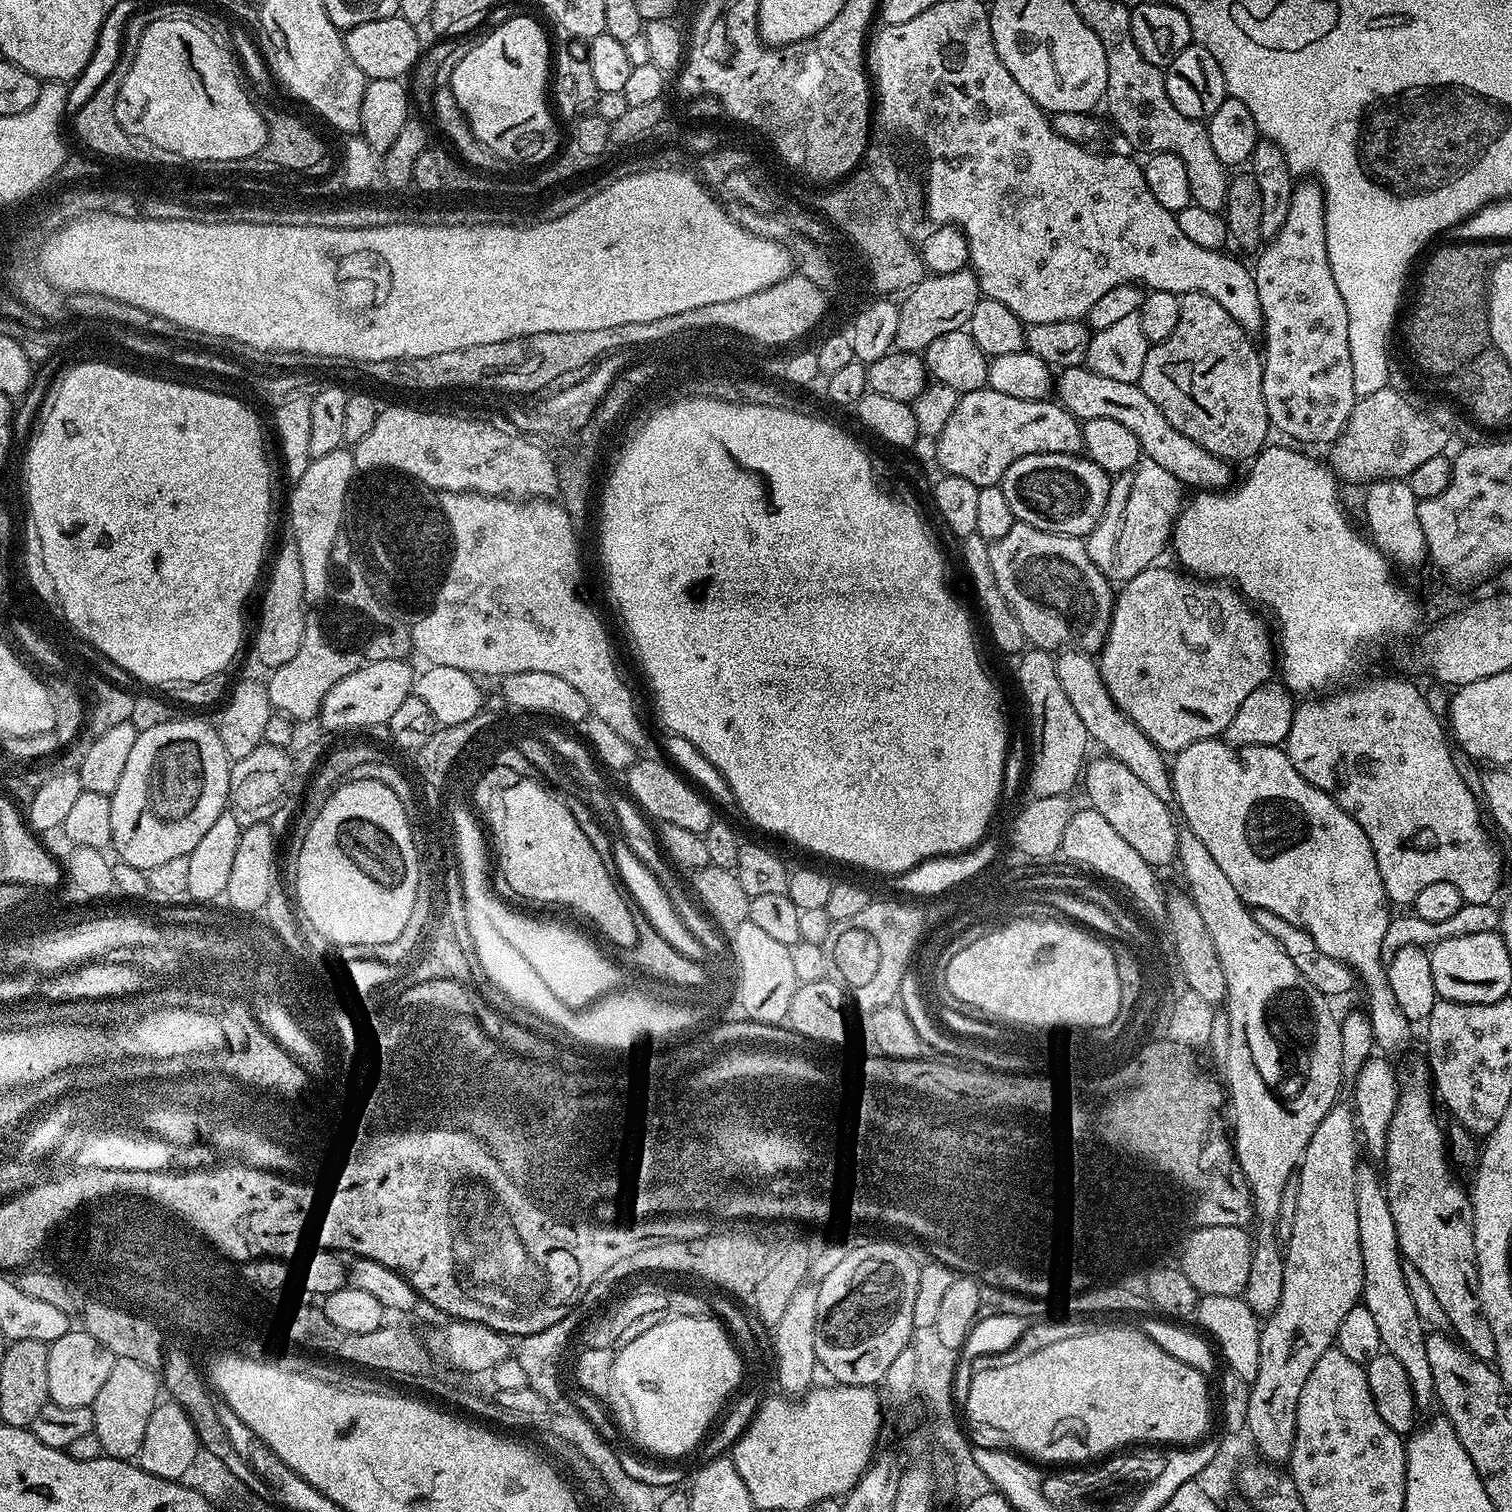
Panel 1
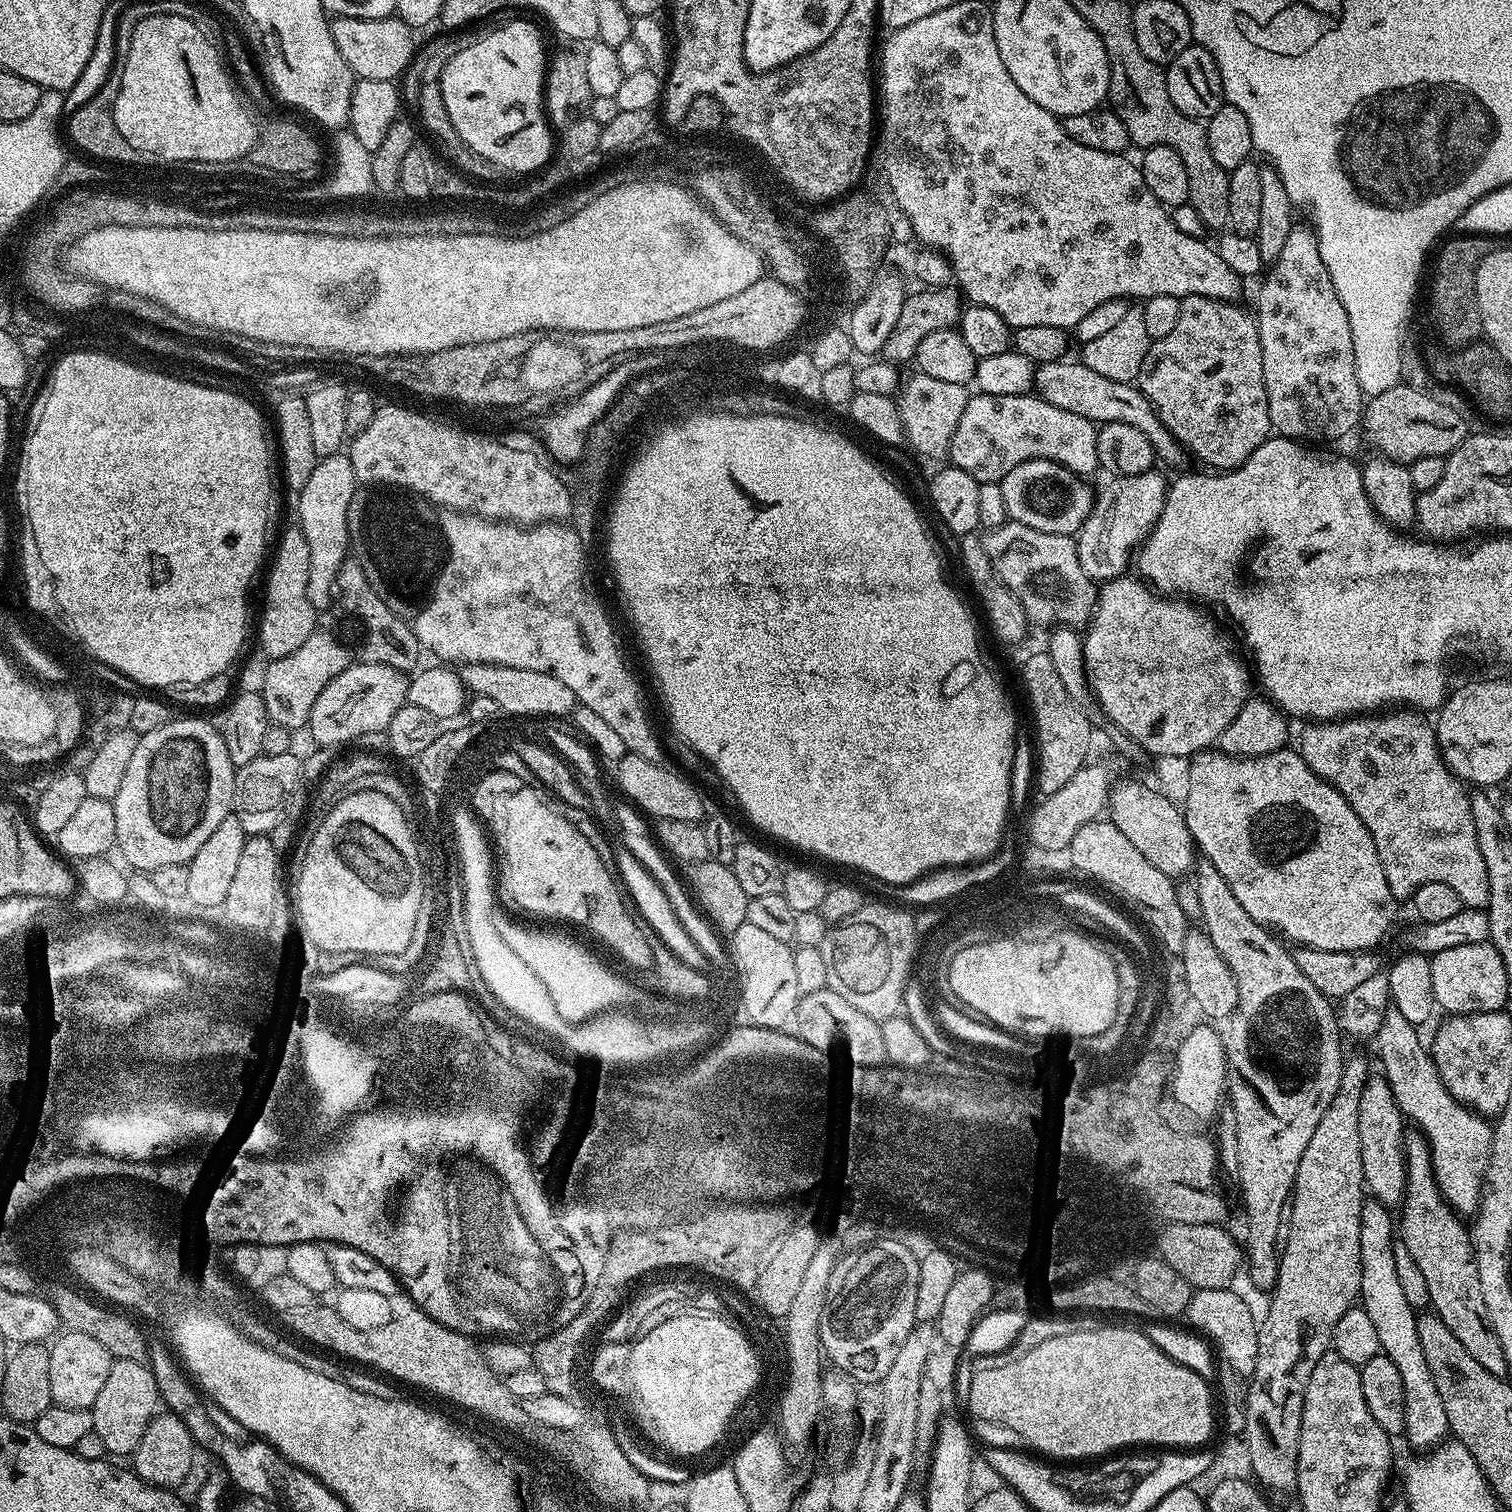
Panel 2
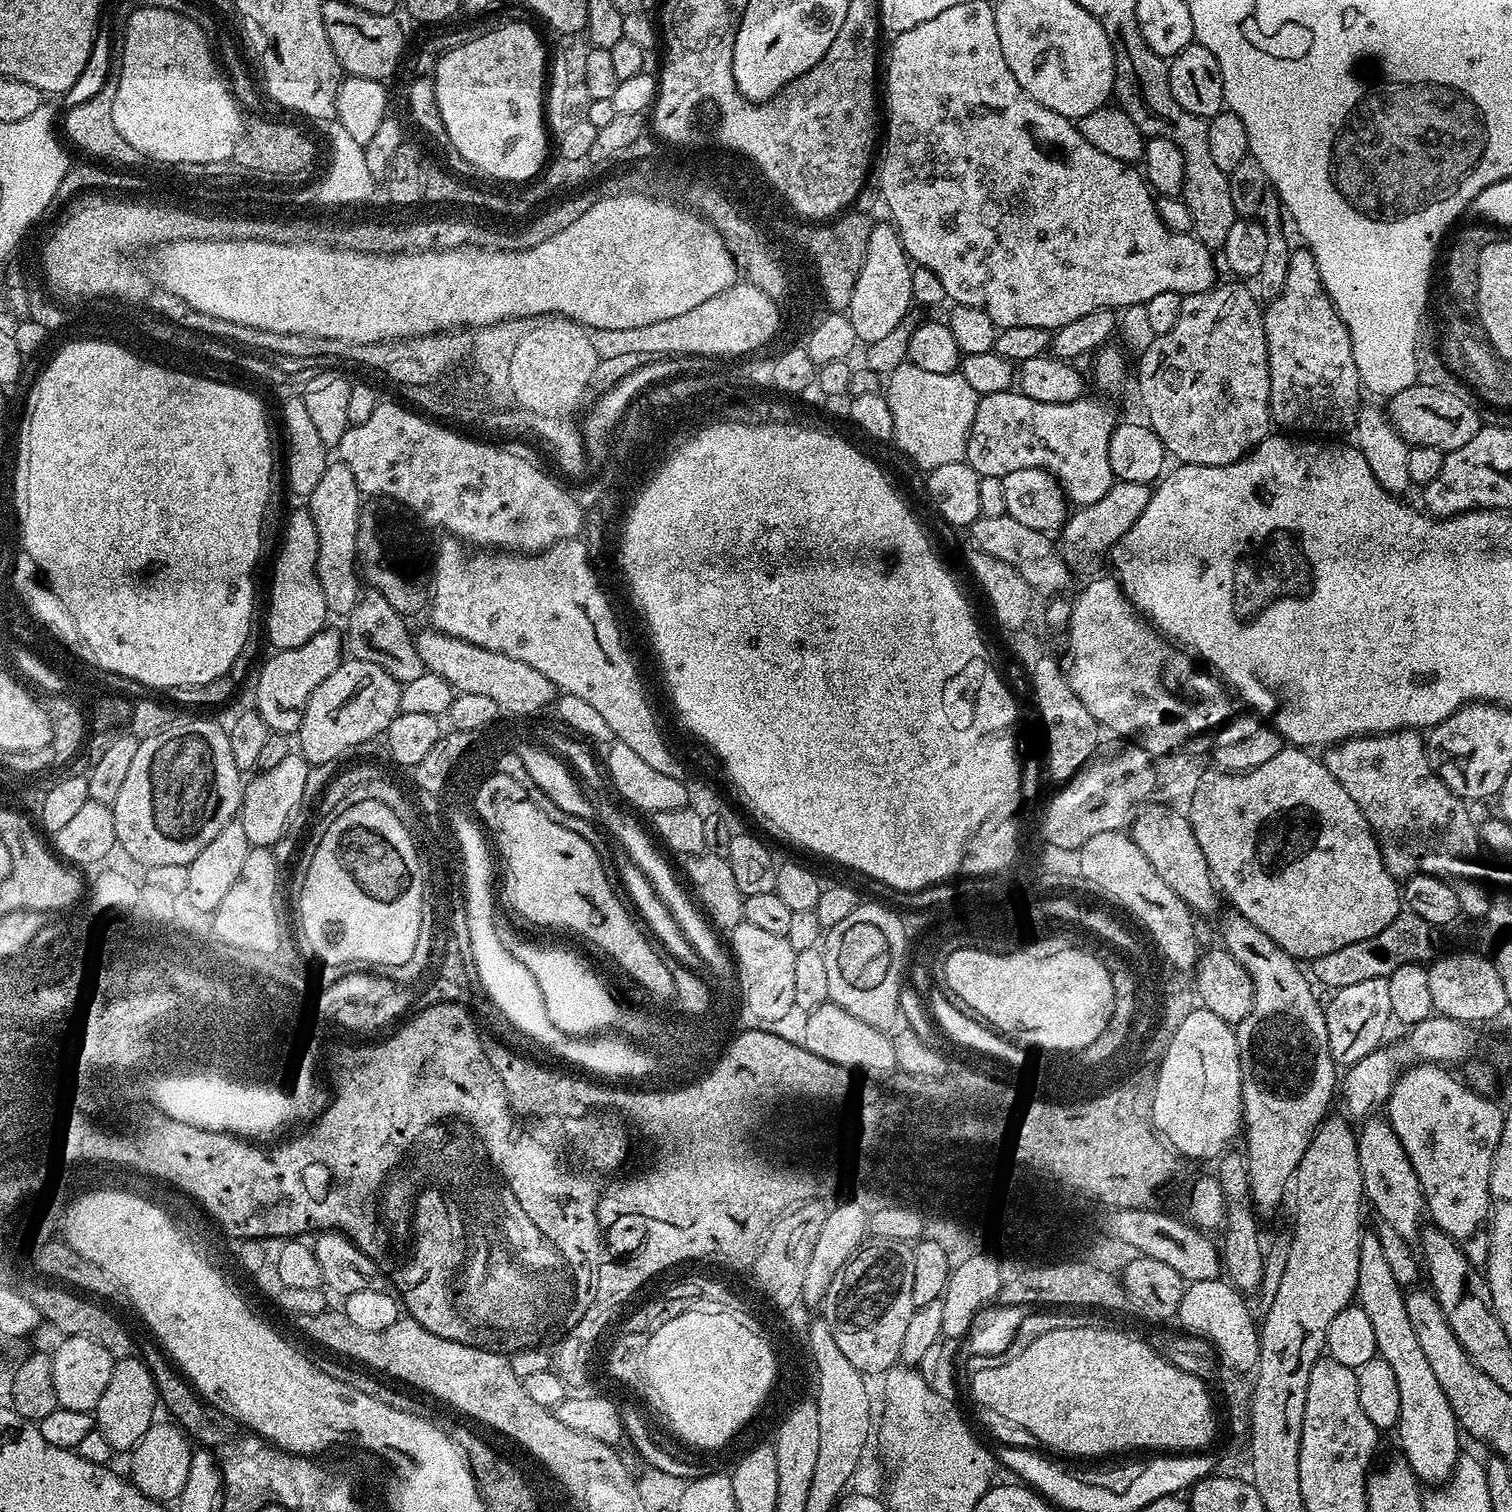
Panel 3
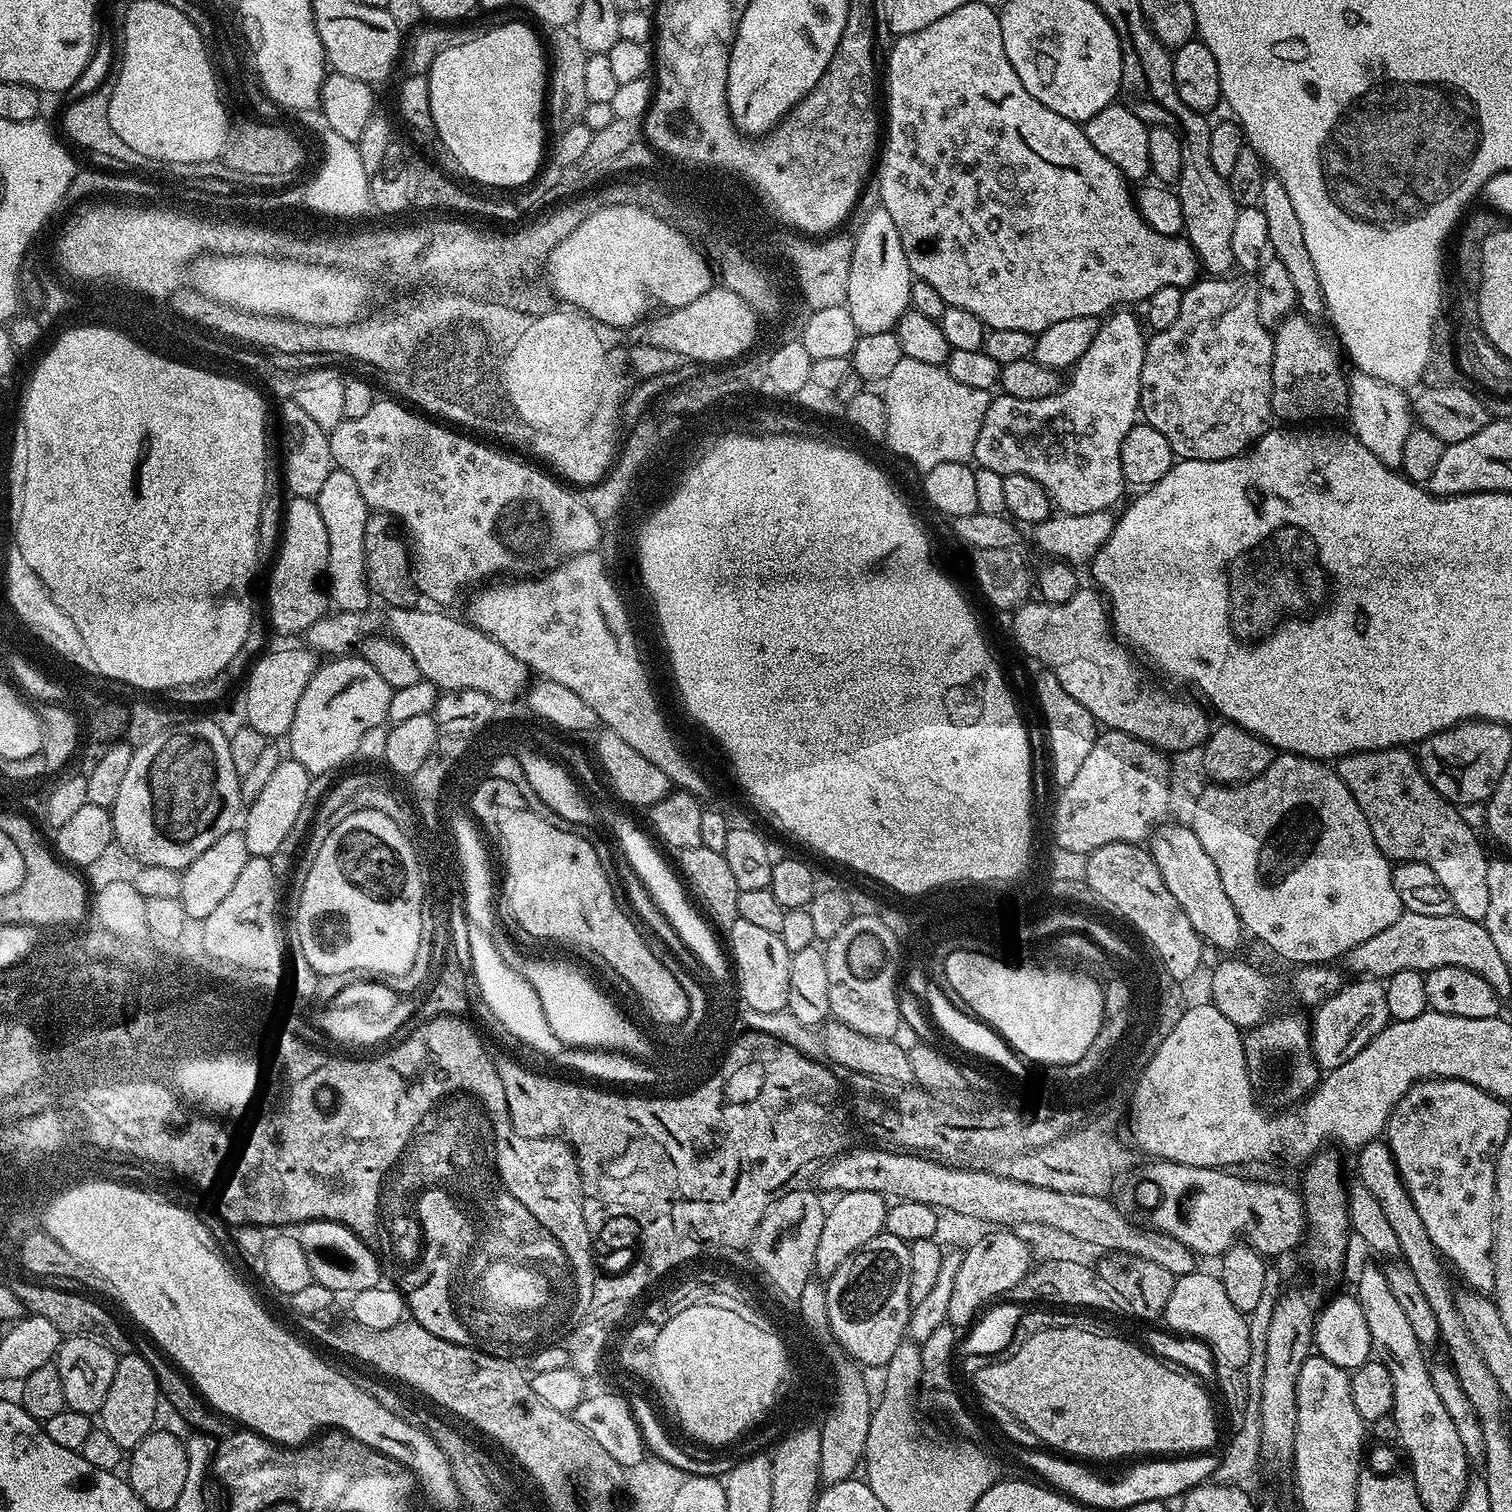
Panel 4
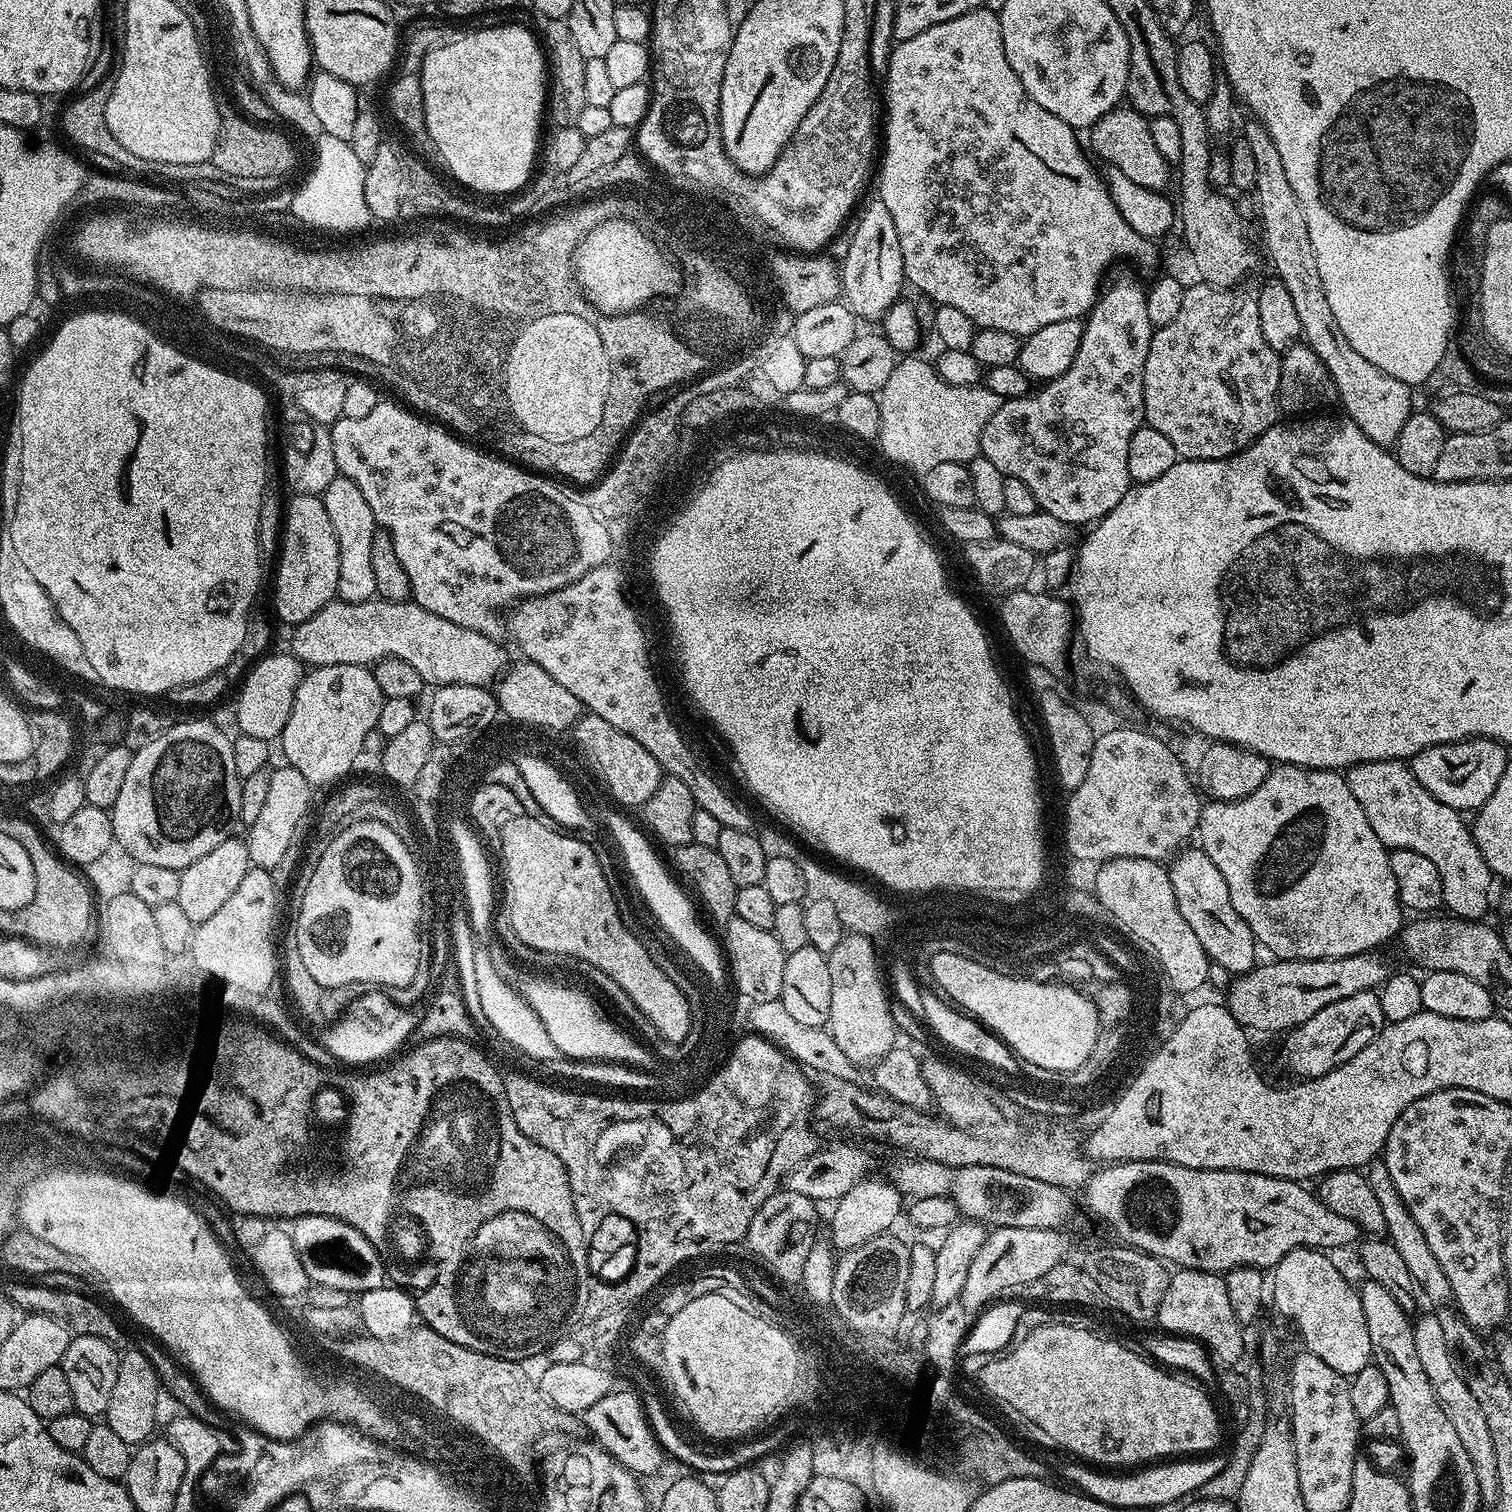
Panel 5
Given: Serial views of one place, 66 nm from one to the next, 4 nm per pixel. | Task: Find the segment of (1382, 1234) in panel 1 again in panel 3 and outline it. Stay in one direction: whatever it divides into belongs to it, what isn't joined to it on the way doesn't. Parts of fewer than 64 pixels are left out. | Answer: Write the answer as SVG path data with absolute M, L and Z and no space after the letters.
M1368 1230L1360 1237L1360 1249L1358 1250L1358 1286L1354 1297L1355 1303L1366 1310L1366 1318L1370 1318L1370 1326L1374 1329L1374 1342L1376 1351L1394 1370L1398 1381L1400 1398L1400 1448L1404 1451L1407 1467L1412 1469L1416 1479L1428 1486L1436 1486L1448 1479L1456 1469L1456 1462L1462 1455L1460 1449L1461 1429L1456 1423L1454 1410L1450 1410L1450 1402L1446 1402L1446 1394L1442 1394L1442 1386L1438 1386L1438 1378L1434 1378L1434 1369L1430 1367L1422 1346L1418 1346L1418 1338L1410 1323L1410 1317L1406 1315L1406 1302L1404 1301L1405 1289L1394 1282L1394 1274L1390 1265L1386 1263L1382 1242L1378 1242L1375 1231Z

